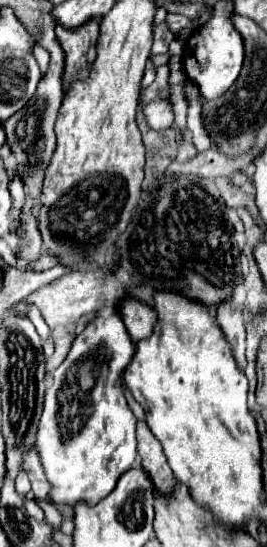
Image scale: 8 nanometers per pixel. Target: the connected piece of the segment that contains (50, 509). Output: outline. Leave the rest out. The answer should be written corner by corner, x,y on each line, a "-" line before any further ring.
35,499
35,501
37,501
37,505
43,509
43,513
45,513
45,521
57,529
57,527
61,525
61,519
63,519
63,517
61,517
61,513
59,513
53,505
49,505
47,501
43,501
43,499
41,499
41,501
39,501
39,499

